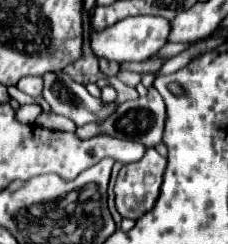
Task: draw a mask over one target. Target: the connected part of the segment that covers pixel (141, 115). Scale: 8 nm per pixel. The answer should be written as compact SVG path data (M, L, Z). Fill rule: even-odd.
M155 87L149 89L149 93L145 97L139 97L135 101L125 101L117 107L117 111L101 125L95 125L95 123L89 123L89 125L83 125L77 129L77 135L83 137L83 139L89 139L89 137L95 137L97 133L107 133L111 137L123 137L123 139L131 139L131 141L139 141L143 143L145 147L155 147L157 143L161 143L163 139L163 129L165 129L165 123L167 123L167 109L165 109L165 103L163 99L159 97L159 91Z

